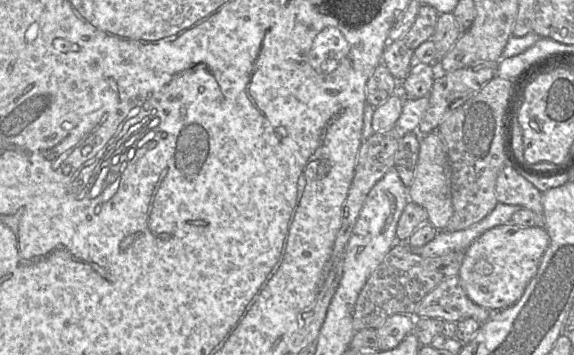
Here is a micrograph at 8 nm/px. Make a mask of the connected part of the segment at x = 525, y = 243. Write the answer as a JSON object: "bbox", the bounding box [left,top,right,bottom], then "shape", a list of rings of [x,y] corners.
{"bbox":[458,222,549,311],"shape":[[[511,222],[483,233],[465,249],[458,274],[469,299],[492,311],[516,304],[535,276],[549,243],[549,235],[543,227],[522,227]]]}

